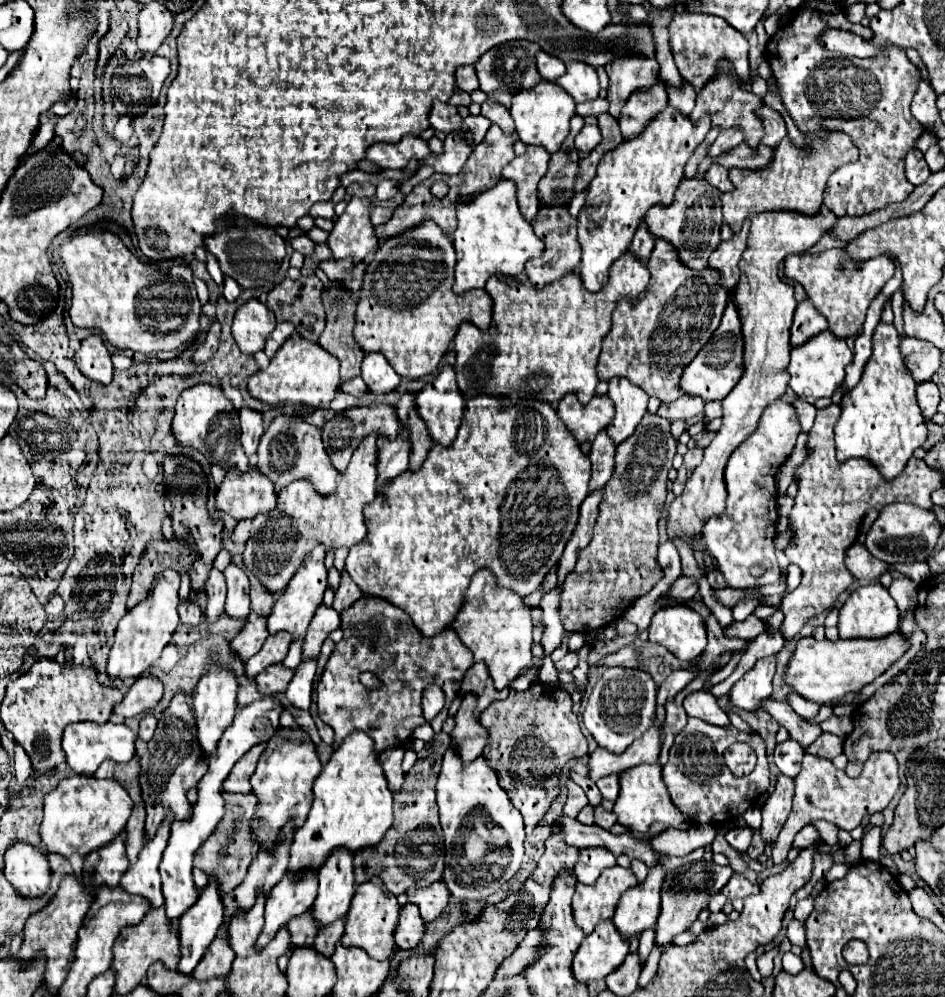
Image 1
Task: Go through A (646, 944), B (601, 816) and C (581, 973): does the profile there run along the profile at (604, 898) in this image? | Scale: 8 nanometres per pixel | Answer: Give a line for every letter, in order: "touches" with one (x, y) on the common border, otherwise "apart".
A: apart
B: apart
C: touches (598, 923)

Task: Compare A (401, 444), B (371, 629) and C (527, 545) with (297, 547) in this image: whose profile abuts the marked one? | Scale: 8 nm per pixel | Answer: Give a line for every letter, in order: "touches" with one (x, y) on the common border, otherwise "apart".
A: touches (376, 466)
B: apart
C: touches (365, 522)

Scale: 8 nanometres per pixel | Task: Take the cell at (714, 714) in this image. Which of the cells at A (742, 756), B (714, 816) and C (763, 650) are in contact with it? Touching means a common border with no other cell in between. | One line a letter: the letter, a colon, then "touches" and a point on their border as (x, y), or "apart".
A: apart
B: touches (708, 722)
C: touches (712, 694)

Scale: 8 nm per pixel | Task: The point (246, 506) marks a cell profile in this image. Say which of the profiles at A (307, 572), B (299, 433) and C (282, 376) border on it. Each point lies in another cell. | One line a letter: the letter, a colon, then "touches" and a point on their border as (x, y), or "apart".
A: apart
B: touches (266, 477)
C: apart

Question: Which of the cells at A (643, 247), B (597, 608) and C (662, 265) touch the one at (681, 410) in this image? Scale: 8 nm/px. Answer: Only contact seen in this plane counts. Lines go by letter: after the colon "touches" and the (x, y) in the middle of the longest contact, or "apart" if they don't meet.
A: apart
B: touches (664, 417)
C: touches (672, 400)

